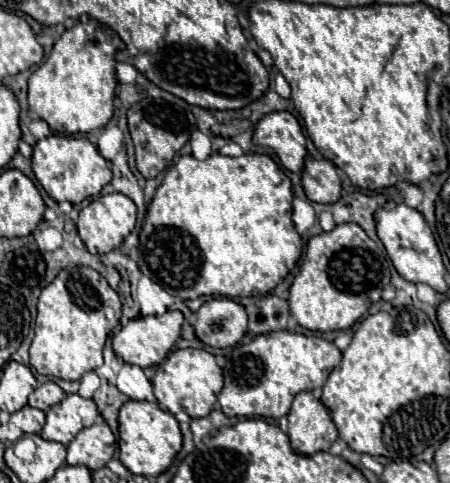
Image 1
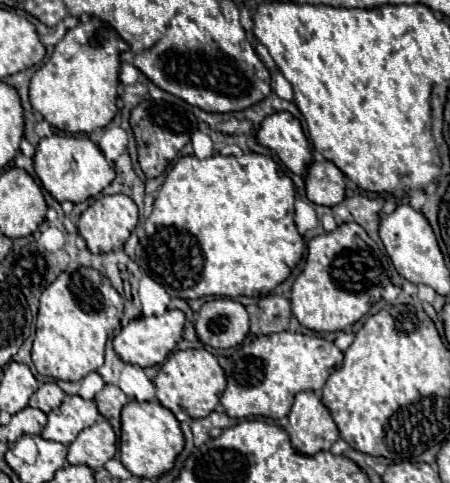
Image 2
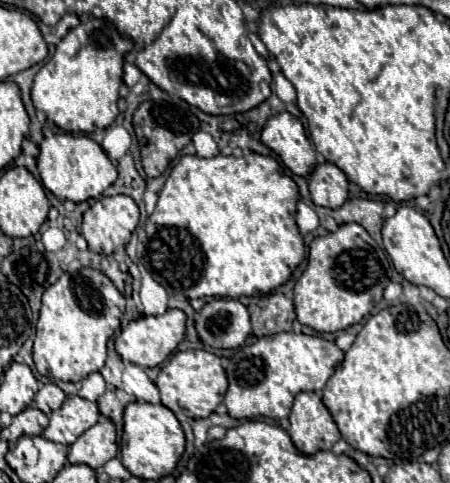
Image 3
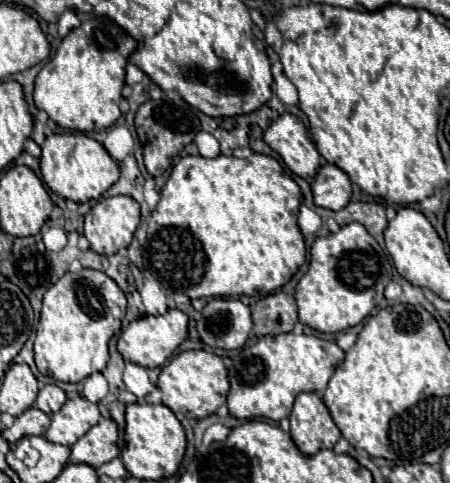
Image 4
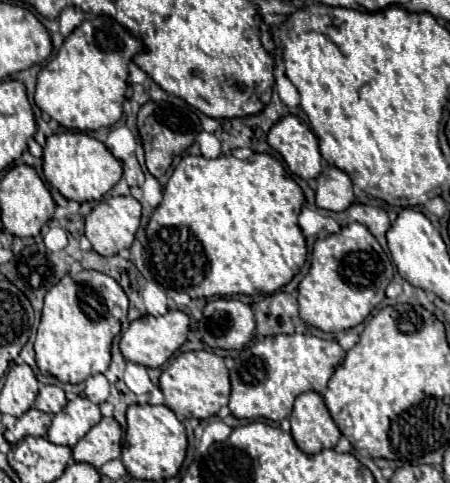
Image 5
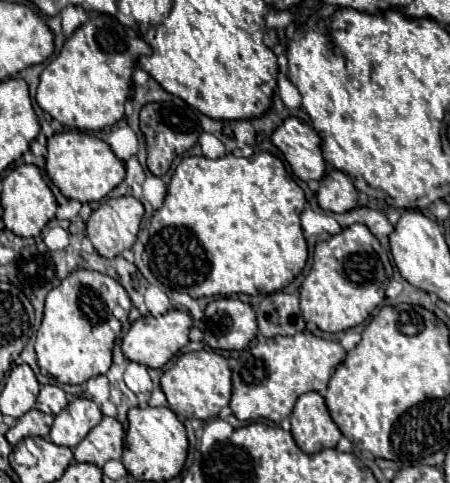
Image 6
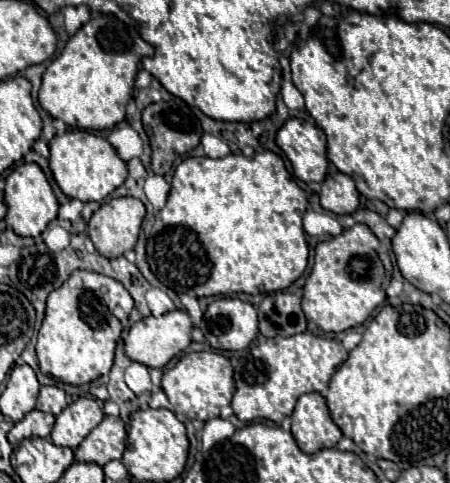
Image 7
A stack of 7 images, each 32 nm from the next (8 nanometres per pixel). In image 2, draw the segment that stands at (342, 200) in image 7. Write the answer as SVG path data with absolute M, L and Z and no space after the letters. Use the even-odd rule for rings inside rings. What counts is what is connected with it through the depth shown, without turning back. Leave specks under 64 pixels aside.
M328 160L312 162L306 172L306 190L310 202L332 208L346 196L344 174Z

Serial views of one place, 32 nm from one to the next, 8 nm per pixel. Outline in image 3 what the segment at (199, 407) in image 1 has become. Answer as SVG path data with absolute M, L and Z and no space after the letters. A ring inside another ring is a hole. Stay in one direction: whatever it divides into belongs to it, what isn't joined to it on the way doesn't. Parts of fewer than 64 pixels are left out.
M186 350L186 352L176 352L168 360L168 364L162 366L156 378L156 386L160 390L162 404L166 408L170 408L174 414L182 410L186 416L198 420L210 416L224 402L228 380L220 364L220 358L216 354L206 350Z

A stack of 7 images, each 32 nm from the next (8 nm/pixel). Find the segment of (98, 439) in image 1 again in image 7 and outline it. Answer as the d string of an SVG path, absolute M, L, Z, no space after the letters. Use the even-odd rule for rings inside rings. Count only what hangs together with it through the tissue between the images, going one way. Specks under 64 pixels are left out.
M106 416L76 448L74 456L78 462L94 462L98 466L104 466L110 460L122 460L126 438L128 432L122 418Z

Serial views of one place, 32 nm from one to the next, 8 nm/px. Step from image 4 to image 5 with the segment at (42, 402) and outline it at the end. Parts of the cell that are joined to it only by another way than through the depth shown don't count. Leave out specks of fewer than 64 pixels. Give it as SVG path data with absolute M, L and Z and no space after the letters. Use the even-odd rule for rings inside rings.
M48 384L48 386L42 386L42 388L40 388L34 408L42 410L42 412L46 412L46 414L58 414L58 412L66 406L66 402L68 402L68 400L66 400L64 390L58 388L58 386Z

